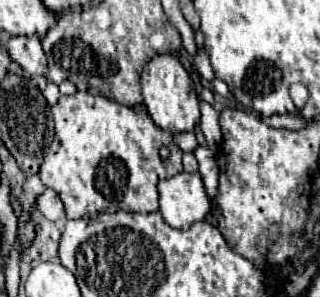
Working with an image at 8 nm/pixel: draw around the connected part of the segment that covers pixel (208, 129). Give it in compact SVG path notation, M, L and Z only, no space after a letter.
M201 102L201 122L199 128L207 140L207 146L211 150L217 150L221 146L221 128L219 128L219 112L207 104Z

